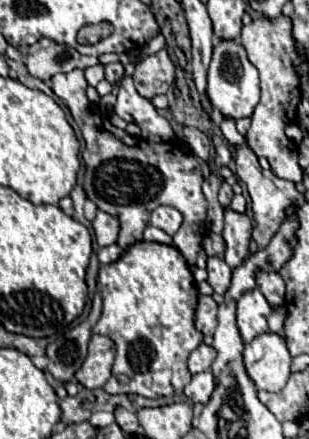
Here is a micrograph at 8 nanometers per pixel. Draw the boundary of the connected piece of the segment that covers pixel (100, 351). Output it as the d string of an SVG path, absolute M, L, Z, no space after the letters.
M91 335L89 353L87 353L81 369L75 373L75 379L87 389L103 387L111 377L113 359L115 359L113 341L105 335Z

